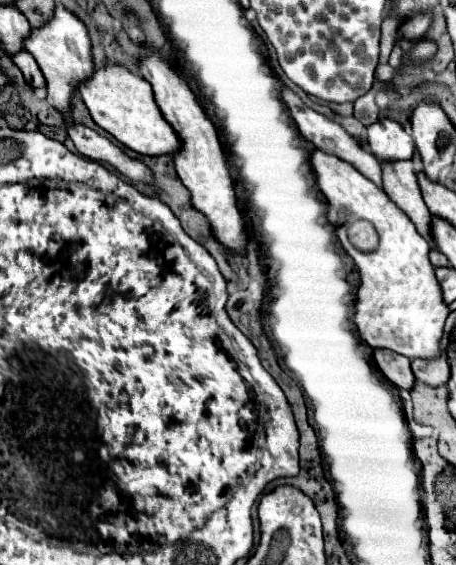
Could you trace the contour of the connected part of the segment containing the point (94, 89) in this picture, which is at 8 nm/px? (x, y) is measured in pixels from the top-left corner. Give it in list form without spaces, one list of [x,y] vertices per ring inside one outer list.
[[[109,65],[95,69],[93,77],[89,77],[79,87],[79,95],[85,101],[93,121],[109,131],[121,145],[131,147],[131,151],[137,151],[141,155],[171,155],[181,149],[181,139],[175,137],[177,131],[165,121],[161,115],[151,85],[139,77],[127,71],[119,65]]]

